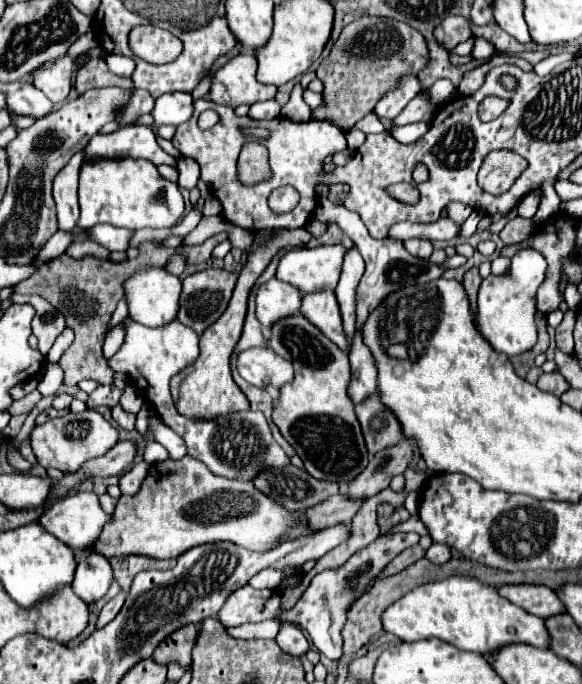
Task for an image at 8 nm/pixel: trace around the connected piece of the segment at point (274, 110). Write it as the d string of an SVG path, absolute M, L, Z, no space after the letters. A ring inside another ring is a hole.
M269 99L269 101L259 101L259 103L253 103L249 107L249 117L255 119L255 121L263 121L263 119L275 119L279 117L281 113L281 107L275 99Z

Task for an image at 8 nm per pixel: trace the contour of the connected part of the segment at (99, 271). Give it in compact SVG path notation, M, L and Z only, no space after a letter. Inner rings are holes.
M143 243L139 245L139 257L127 259L121 263L103 261L95 257L83 257L73 259L69 255L59 255L53 261L45 263L45 267L39 269L39 273L31 275L35 277L33 291L47 301L51 301L59 311L65 315L67 325L75 329L75 341L71 347L61 355L59 365L65 371L65 381L81 381L81 379L95 379L100 385L113 384L113 371L103 355L103 339L107 333L107 321L111 321L111 315L117 307L117 301L125 297L123 283L137 271L147 267L162 267L167 264L169 255L173 255L173 249L163 249L159 243Z

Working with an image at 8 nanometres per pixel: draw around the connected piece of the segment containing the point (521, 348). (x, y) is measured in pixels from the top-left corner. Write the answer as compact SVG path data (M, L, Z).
M533 247L519 249L511 257L511 275L509 277L493 277L489 275L483 279L479 287L479 301L477 301L477 321L481 335L491 343L491 347L505 355L519 355L529 351L537 341L537 327L535 327L535 291L543 283L547 271L547 261L543 253Z

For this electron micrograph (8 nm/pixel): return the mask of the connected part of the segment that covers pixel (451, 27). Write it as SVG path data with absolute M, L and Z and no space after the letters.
M451 15L435 29L435 37L445 49L453 49L457 43L471 39L469 21L465 21L463 17Z

